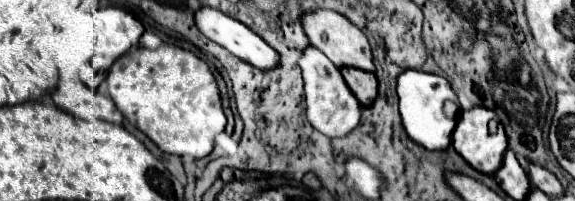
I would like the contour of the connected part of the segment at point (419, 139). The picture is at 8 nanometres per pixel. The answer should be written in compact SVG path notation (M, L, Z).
M408 69L398 75L396 89L398 89L398 99L400 99L402 123L406 127L406 133L410 135L410 139L414 139L416 143L420 143L422 147L432 149L432 151L446 149L450 143L452 129L456 125L456 121L444 113L444 103L456 99L450 83L440 75Z

